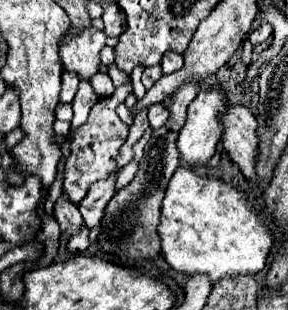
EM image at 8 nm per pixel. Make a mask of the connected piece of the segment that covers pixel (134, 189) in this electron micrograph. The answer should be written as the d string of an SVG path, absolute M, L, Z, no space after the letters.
M184 84L178 92L168 96L164 100L170 120L154 130L144 156L140 160L140 170L136 178L122 188L106 206L104 218L100 222L100 234L98 234L98 246L104 252L106 258L112 262L132 264L138 260L152 260L160 252L160 236L158 236L158 222L160 222L160 204L166 192L166 186L174 174L174 170L180 166L180 154L176 152L176 132L184 126L186 120L186 108L196 98L196 92L200 90L200 84Z

